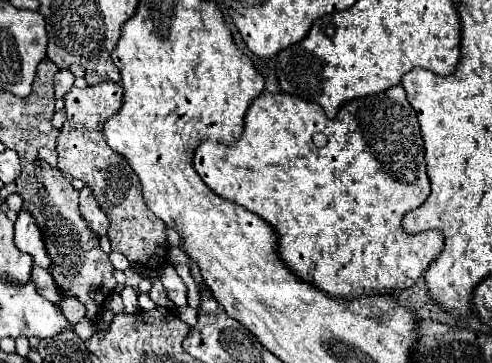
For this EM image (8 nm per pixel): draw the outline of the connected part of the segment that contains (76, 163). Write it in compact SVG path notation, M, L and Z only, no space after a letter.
M99 82L97 86L87 86L85 90L71 88L71 92L65 94L67 120L57 138L57 160L63 172L69 172L73 178L79 178L87 188L93 190L95 200L111 222L107 228L111 248L115 252L121 252L129 262L159 270L167 264L165 224L147 208L141 196L139 178L133 174L131 166L123 158L113 154L103 138L105 120L117 114L121 104L123 88L115 82Z

